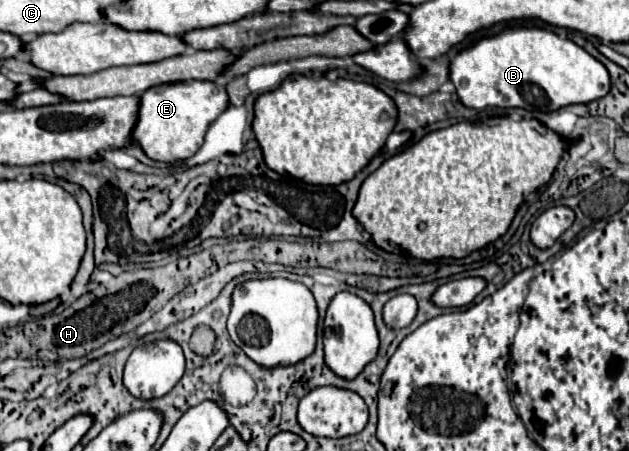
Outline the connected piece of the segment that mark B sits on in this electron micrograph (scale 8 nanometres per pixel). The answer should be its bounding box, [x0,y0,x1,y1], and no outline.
[451,28,611,112]

